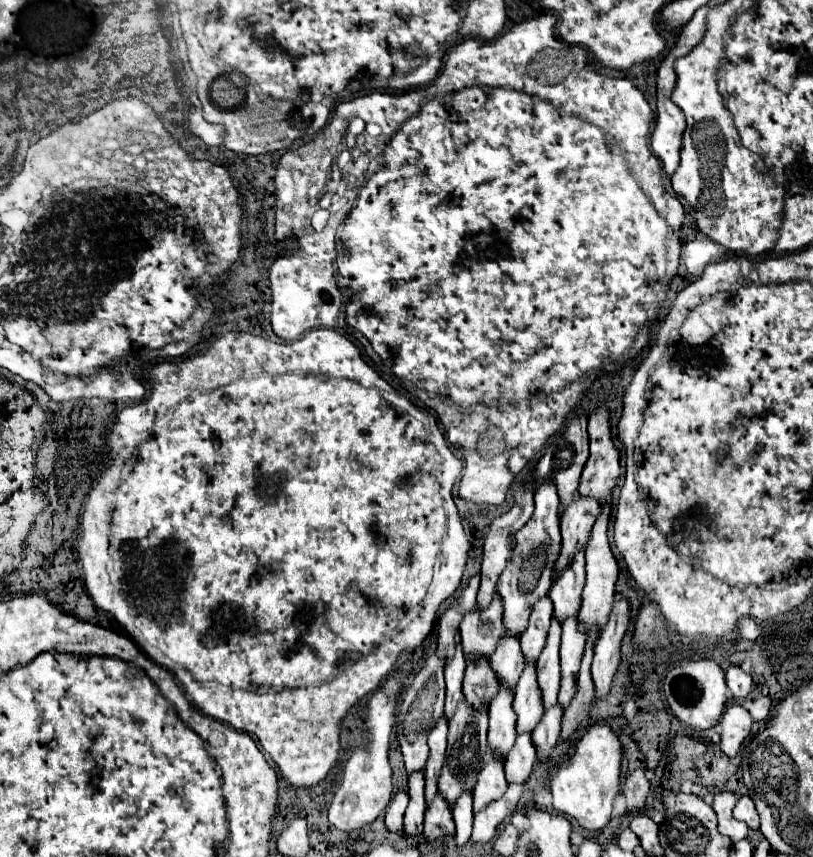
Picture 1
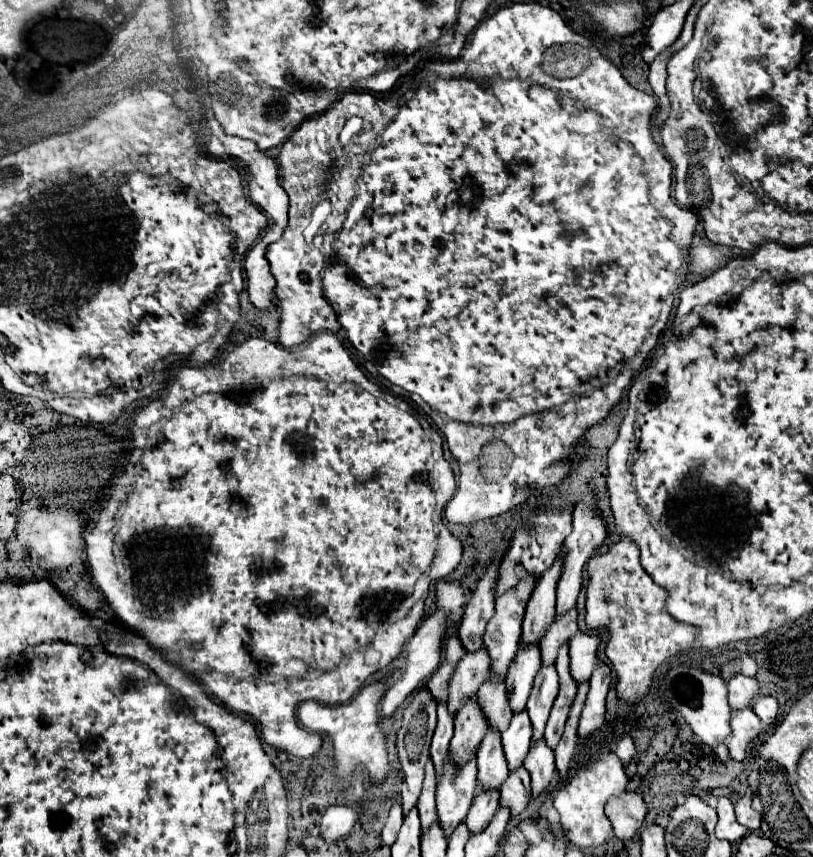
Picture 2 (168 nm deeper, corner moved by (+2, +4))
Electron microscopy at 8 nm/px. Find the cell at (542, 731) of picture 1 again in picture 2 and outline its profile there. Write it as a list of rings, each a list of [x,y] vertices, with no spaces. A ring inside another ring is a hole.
[[[539,740],[529,750],[523,766],[531,774],[531,796],[533,798],[541,796],[555,774],[555,756],[553,750],[545,744],[545,740]]]

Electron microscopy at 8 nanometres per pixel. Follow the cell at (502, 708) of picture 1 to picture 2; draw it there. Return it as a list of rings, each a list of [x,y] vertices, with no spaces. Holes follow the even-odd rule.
[[[489,730],[479,746],[477,752],[477,782],[479,790],[499,790],[501,782],[509,776],[503,746],[501,746],[501,734],[495,730]]]

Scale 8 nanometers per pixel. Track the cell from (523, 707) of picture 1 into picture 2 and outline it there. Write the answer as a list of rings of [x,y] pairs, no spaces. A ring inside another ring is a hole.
[[[527,712],[515,714],[509,728],[501,736],[509,772],[517,770],[517,766],[523,766],[525,754],[529,752],[529,744],[531,744],[531,734],[533,734],[533,728]]]

